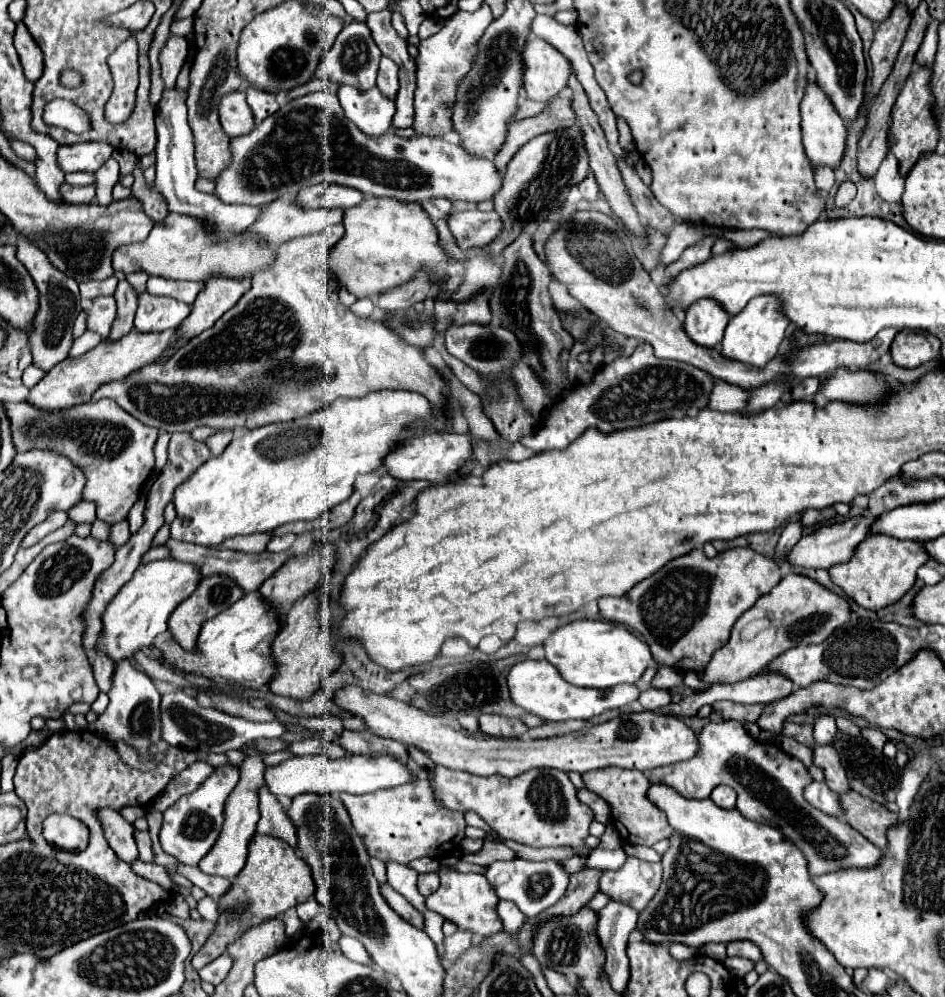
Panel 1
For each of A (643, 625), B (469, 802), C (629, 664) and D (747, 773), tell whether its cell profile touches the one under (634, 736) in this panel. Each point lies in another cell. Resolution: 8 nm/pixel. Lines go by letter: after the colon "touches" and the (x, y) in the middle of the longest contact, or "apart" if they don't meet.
A: apart
B: touches (500, 774)
C: apart
D: touches (679, 761)

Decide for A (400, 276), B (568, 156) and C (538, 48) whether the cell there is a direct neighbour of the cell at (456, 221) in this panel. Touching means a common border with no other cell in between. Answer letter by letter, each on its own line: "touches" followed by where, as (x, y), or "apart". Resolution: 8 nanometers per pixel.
A: touches (476, 246)
B: touches (501, 229)
C: apart

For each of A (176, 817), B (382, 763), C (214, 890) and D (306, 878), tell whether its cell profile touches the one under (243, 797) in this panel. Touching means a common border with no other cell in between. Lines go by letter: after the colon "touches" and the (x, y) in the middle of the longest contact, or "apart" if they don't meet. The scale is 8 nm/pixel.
A: touches (224, 815)
B: touches (263, 775)
C: touches (213, 874)
D: touches (246, 857)

